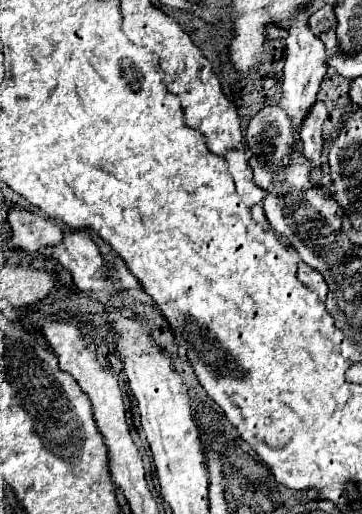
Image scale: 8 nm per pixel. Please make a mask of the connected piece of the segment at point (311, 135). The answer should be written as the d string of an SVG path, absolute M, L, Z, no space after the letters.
M317 101L303 127L301 127L301 153L305 155L305 159L309 159L313 163L313 179L317 179L317 183L323 181L323 171L321 171L321 147L323 147L323 139L321 139L321 125L327 117L327 109L321 101Z

